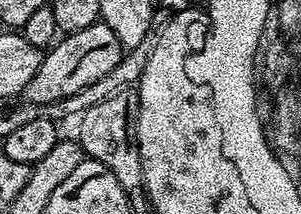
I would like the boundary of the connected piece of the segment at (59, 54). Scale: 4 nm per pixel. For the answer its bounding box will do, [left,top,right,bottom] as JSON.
[23,22,123,104]

